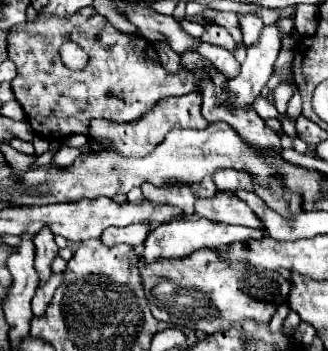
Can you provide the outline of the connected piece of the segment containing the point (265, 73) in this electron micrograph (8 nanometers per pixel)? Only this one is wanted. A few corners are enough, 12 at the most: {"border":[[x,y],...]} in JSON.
{"border":[[293,18],[263,28],[241,74],[227,80],[233,108],[253,106],[273,74]]}

